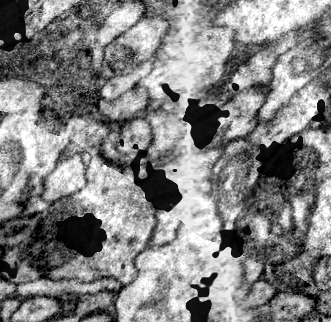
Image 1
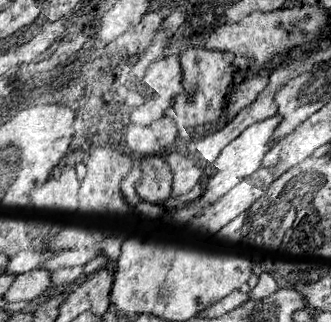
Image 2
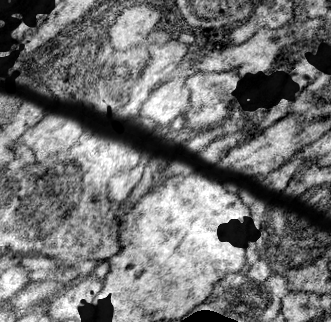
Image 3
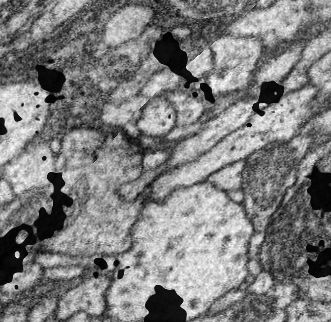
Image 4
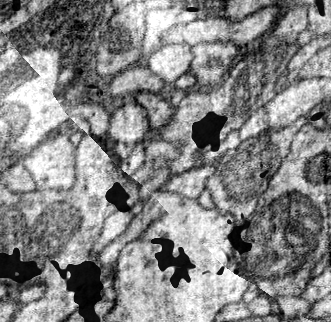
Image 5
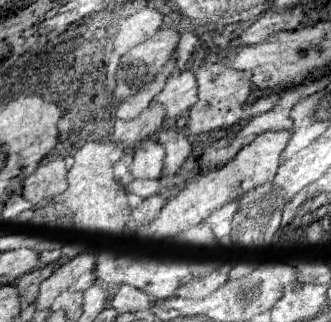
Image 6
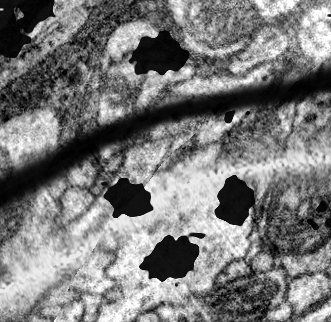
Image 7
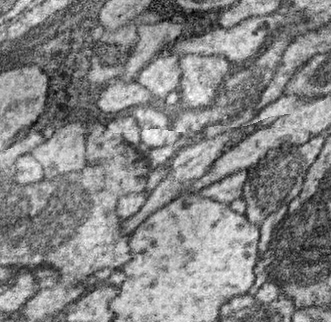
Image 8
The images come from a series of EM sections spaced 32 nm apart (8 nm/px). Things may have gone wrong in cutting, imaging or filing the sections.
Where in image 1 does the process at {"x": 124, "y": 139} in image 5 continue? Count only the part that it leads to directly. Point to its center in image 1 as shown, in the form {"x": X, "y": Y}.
{"x": 136, "y": 136}

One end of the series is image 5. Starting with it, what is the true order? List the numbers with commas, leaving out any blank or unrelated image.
5, 7, 8, 3, 4, 2, 6, 1

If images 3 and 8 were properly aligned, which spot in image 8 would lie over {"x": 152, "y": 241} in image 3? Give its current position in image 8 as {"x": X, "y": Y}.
{"x": 164, "y": 253}

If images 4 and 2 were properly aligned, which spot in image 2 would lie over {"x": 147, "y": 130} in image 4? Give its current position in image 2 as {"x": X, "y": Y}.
{"x": 143, "y": 194}

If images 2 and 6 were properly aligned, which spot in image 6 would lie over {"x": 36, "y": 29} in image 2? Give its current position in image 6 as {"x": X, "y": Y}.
{"x": 24, "y": 4}

